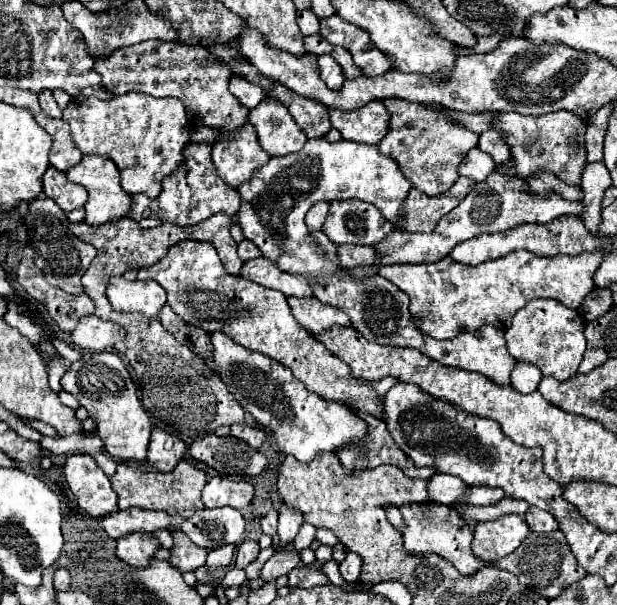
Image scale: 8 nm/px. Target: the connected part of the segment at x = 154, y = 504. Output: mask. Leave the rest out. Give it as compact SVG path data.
M182 459L170 473L142 471L138 465L118 463L118 471L110 477L110 483L114 493L118 495L118 509L128 509L136 505L142 509L158 509L166 511L168 515L180 517L192 517L196 511L204 509L204 503L200 501L200 491L206 485L206 473L186 459Z

